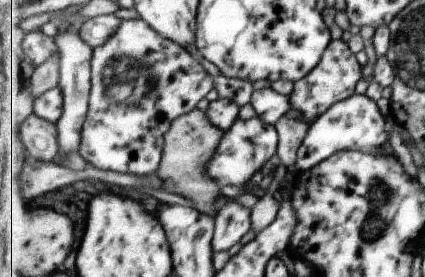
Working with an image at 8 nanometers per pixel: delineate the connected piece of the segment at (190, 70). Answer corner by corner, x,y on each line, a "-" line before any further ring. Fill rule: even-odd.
141,18
127,20
103,46
94,48
92,58
92,91
88,115
82,130
80,156
101,170
113,170
136,176
149,176
158,172
164,146
165,133
171,123
197,108
197,104
213,90
213,78
185,47
161,36

